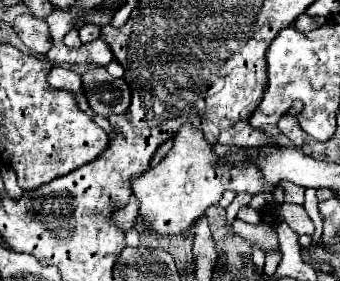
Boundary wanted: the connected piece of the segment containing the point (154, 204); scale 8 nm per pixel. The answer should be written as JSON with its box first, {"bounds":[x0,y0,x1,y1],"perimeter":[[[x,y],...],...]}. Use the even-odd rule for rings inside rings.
{"bounds":[130,124,274,236],"perimeter":[[[184,124],[174,138],[174,148],[170,154],[158,166],[146,170],[140,178],[130,180],[134,196],[140,202],[138,216],[148,232],[156,236],[182,234],[206,212],[206,208],[218,204],[226,190],[248,194],[274,192],[274,186],[266,186],[256,168],[220,168],[214,162],[216,158],[218,156],[212,152],[202,132],[192,124]]]}

